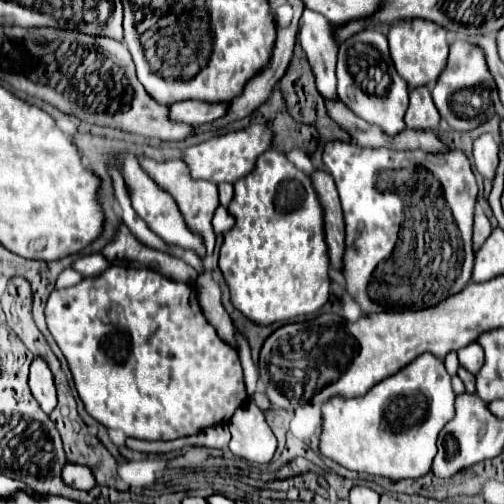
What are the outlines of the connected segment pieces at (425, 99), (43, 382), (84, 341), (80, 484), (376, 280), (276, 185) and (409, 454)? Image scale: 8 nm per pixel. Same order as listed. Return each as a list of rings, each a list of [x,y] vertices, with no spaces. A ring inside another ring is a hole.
[[[426,86],[410,90],[410,106],[406,110],[404,122],[406,122],[406,128],[412,128],[412,130],[432,130],[432,132],[438,130],[440,114]]]
[[[34,358],[30,366],[30,390],[46,414],[50,414],[56,408],[56,388],[52,372],[42,358]]]
[[[110,266],[104,274],[100,274],[100,278],[84,278],[82,282],[78,282],[76,286],[64,288],[64,290],[52,290],[48,302],[46,302],[46,322],[48,322],[48,330],[54,336],[58,348],[62,350],[68,368],[72,372],[74,378],[74,386],[78,390],[80,400],[84,402],[86,412],[100,422],[102,426],[106,426],[108,430],[122,430],[128,438],[140,438],[140,440],[176,440],[176,438],[184,438],[184,436],[192,436],[208,426],[214,426],[218,422],[228,422],[232,418],[232,414],[244,404],[246,400],[246,388],[244,388],[244,380],[242,380],[242,366],[238,360],[236,350],[232,350],[226,342],[220,340],[220,336],[216,334],[214,326],[208,324],[208,320],[204,318],[200,304],[198,304],[198,296],[196,296],[196,288],[182,284],[182,282],[174,282],[168,280],[166,276],[154,272],[154,270],[146,270],[146,268],[124,268],[124,266]]]
[[[66,464],[62,470],[62,478],[64,478],[64,484],[74,486],[76,490],[92,490],[96,486],[92,472],[80,464]]]
[[[334,140],[324,146],[322,160],[336,182],[344,210],[346,238],[354,246],[354,250],[346,250],[348,254],[344,254],[342,274],[346,292],[360,304],[364,314],[424,310],[464,290],[470,282],[474,262],[472,224],[478,184],[468,158],[460,150],[446,154],[426,154],[422,150],[392,152],[392,148],[370,148],[356,142]],[[402,168],[410,170],[404,180],[404,200],[400,188],[394,192],[394,170]]]
[[[266,150],[252,174],[240,178],[234,184],[234,198],[228,206],[236,224],[224,234],[220,248],[220,270],[230,290],[230,302],[238,312],[258,326],[288,324],[298,316],[318,312],[330,298],[328,278],[328,246],[324,244],[322,210],[312,188],[310,178],[300,172],[278,150]]]
[[[420,354],[404,370],[378,382],[360,398],[330,398],[322,404],[322,434],[318,450],[332,462],[392,482],[418,480],[432,468],[440,430],[452,420],[454,392],[444,362]]]

